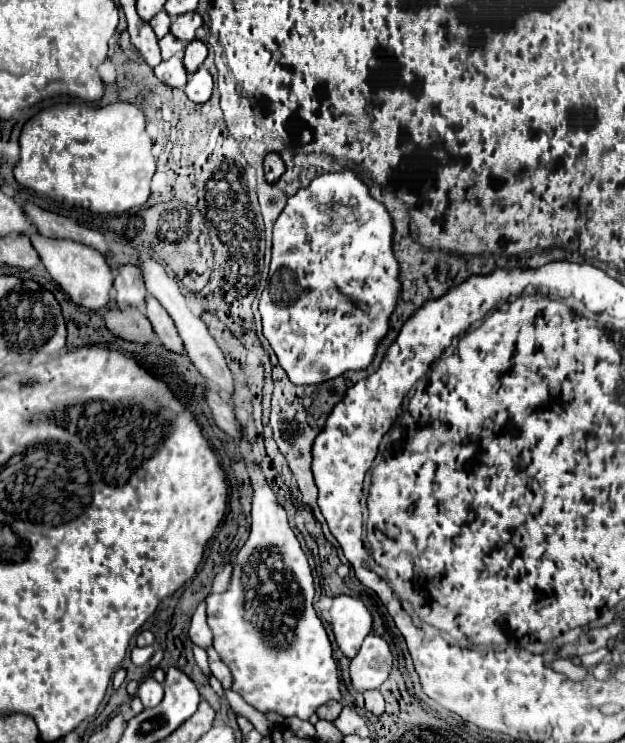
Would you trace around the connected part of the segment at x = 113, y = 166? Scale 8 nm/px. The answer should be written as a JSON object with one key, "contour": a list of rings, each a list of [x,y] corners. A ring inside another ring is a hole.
{"contour":[[[59,102],[25,122],[21,130],[21,158],[15,166],[15,178],[25,188],[97,214],[125,212],[143,206],[151,194],[149,182],[155,174],[151,148],[153,142],[145,132],[145,116],[135,104],[115,102],[107,106],[87,106]]]}

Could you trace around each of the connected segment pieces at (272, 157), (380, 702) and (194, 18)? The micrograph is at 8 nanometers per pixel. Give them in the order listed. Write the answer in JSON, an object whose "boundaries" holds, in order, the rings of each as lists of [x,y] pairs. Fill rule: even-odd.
{"boundaries":[[[[269,152],[263,160],[263,170],[265,170],[267,182],[277,182],[281,178],[281,174],[285,172],[285,164],[277,152]]],[[[367,690],[365,694],[365,708],[373,714],[383,714],[383,708],[385,708],[385,700],[381,696],[379,690]]],[[[191,12],[191,14],[181,14],[177,18],[173,18],[171,22],[171,34],[177,36],[179,40],[183,42],[191,42],[195,38],[195,30],[203,26],[203,20],[197,12]]]]}

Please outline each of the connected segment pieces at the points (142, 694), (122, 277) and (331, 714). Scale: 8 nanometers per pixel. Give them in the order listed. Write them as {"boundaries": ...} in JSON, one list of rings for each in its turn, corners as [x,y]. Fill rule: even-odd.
{"boundaries":[[[[149,676],[149,678],[139,686],[137,696],[141,698],[141,702],[143,702],[145,708],[157,706],[157,704],[163,700],[163,686],[161,686],[155,678]]],[[[123,264],[115,270],[115,300],[117,306],[141,306],[145,302],[147,290],[143,284],[141,270],[133,264]]],[[[325,702],[323,706],[319,706],[317,708],[317,716],[321,718],[321,720],[335,720],[339,714],[341,714],[341,704],[339,702]]]]}

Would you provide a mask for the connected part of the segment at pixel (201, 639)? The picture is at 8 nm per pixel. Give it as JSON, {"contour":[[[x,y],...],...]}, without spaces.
{"contour":[[[201,602],[193,614],[189,636],[191,636],[193,644],[197,644],[199,648],[203,648],[203,650],[213,648],[213,634],[205,622],[205,602]]]}

